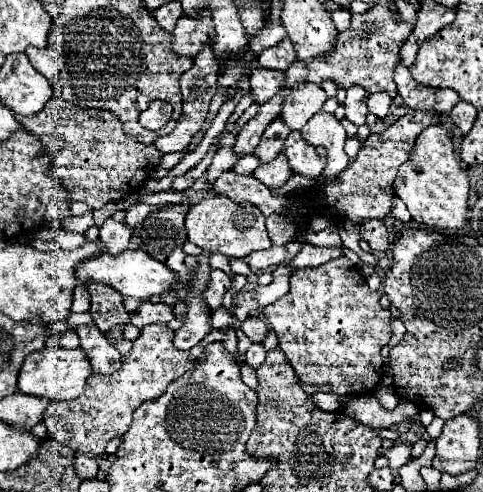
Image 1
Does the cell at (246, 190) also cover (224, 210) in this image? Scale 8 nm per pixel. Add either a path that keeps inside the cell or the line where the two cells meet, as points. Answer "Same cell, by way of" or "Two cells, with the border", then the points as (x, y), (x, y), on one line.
Two cells, with the border (211, 193), (228, 196), (230, 201), (246, 202), (257, 206), (265, 215), (266, 229), (272, 245)

